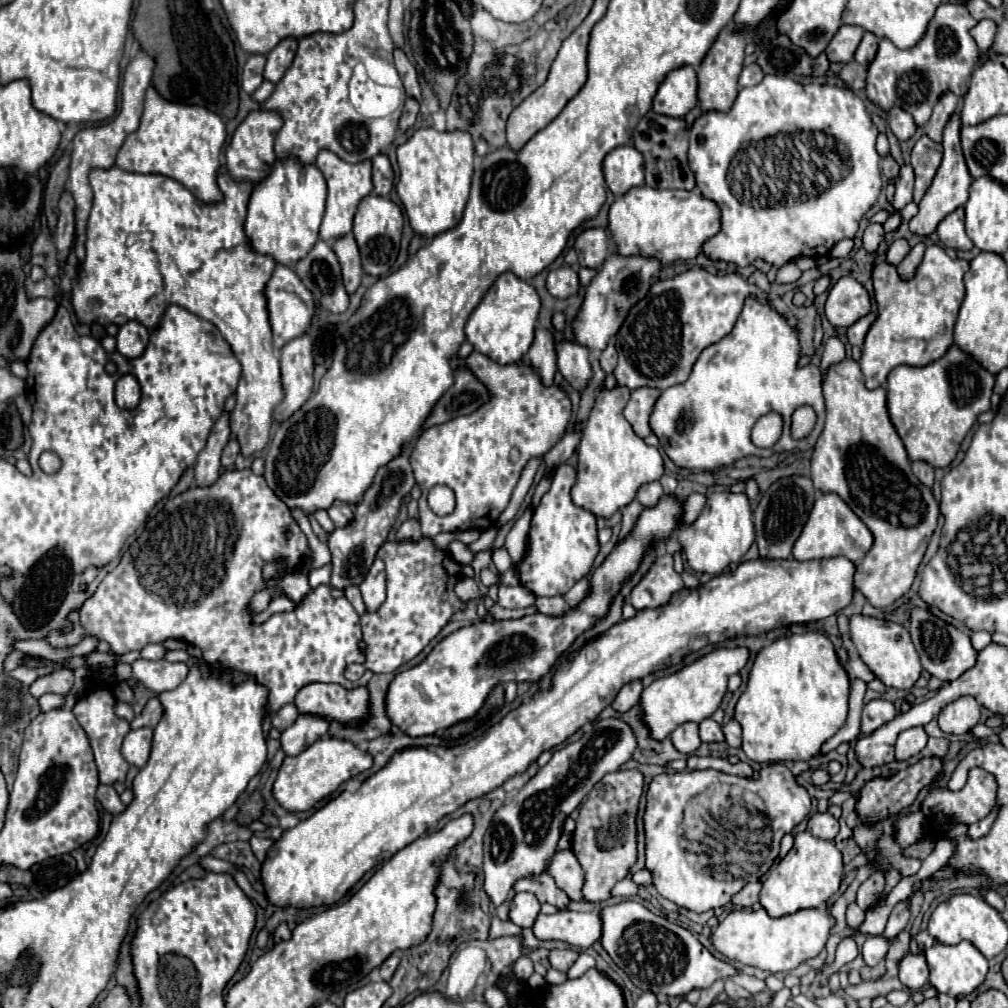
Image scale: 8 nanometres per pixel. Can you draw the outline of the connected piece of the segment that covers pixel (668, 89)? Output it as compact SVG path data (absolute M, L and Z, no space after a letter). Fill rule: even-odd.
M694 67L674 69L654 97L654 111L668 117L684 117L698 103L698 79Z

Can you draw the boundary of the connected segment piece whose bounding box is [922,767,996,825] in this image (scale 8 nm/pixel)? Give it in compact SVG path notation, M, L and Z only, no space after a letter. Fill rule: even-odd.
M974 767L968 771L968 781L960 791L932 787L922 803L922 813L944 813L962 823L976 823L984 819L996 805L996 779Z

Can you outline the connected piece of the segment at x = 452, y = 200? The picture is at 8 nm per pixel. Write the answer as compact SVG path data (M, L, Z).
M424 127L414 131L414 135L398 147L400 177L396 193L404 205L414 235L420 235L424 241L430 241L438 233L454 229L460 223L470 195L472 165L474 143L470 135L462 131L440 133L432 127Z

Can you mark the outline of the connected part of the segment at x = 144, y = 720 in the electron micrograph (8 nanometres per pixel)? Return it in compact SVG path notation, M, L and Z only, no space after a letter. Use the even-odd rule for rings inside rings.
M154 696L146 703L142 713L134 717L134 721L130 725L132 725L132 729L138 729L138 727L156 727L158 721L162 719L162 715L164 715L164 707Z

